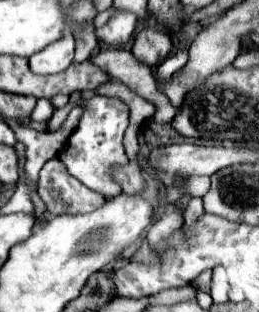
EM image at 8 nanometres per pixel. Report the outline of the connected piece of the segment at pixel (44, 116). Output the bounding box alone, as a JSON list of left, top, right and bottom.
[31,99,55,124]

